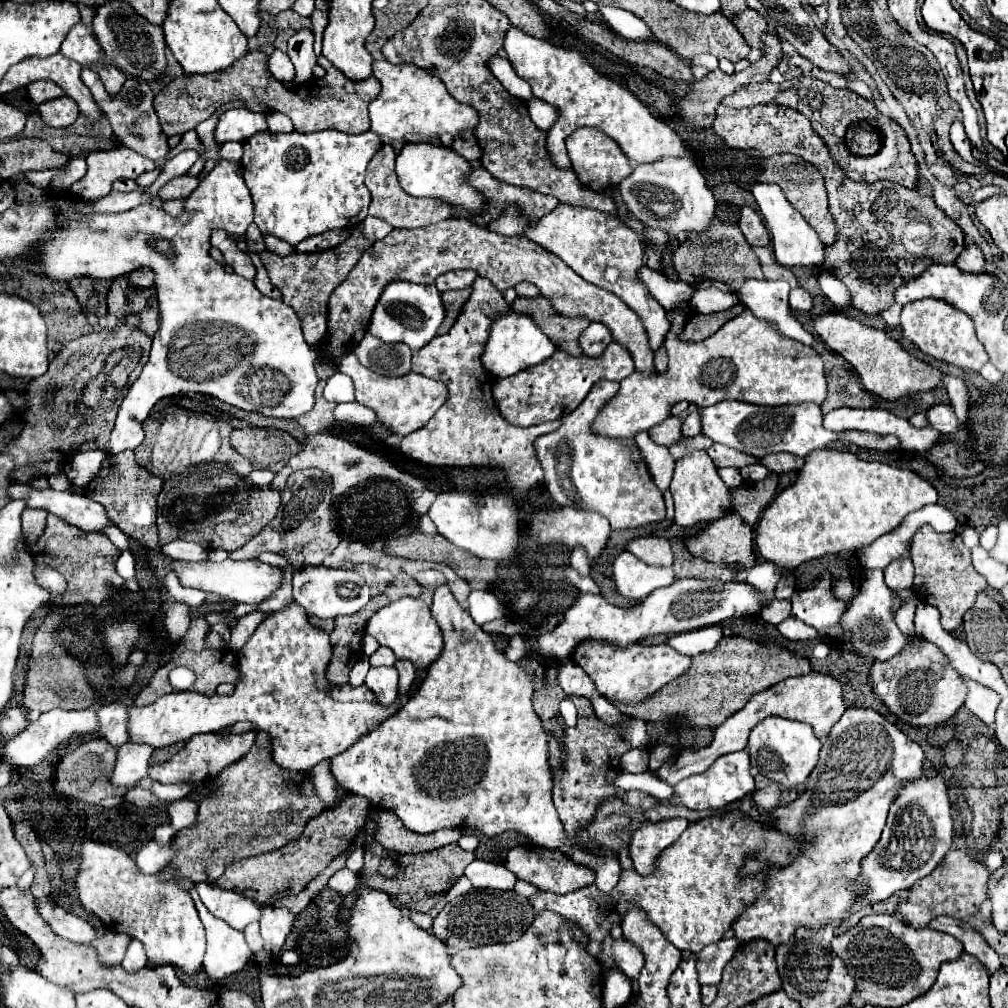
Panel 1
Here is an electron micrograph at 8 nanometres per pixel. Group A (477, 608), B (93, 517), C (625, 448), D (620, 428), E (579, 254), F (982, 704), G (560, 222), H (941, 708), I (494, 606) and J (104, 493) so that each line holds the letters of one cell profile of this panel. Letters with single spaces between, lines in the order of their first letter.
A I
B
C
D
E G
F
H
J

